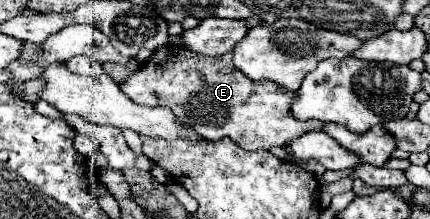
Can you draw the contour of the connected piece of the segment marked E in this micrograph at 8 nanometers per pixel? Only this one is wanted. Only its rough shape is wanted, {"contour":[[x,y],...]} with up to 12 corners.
{"contour":[[166,45],[120,89],[246,151],[322,129],[232,53]]}

